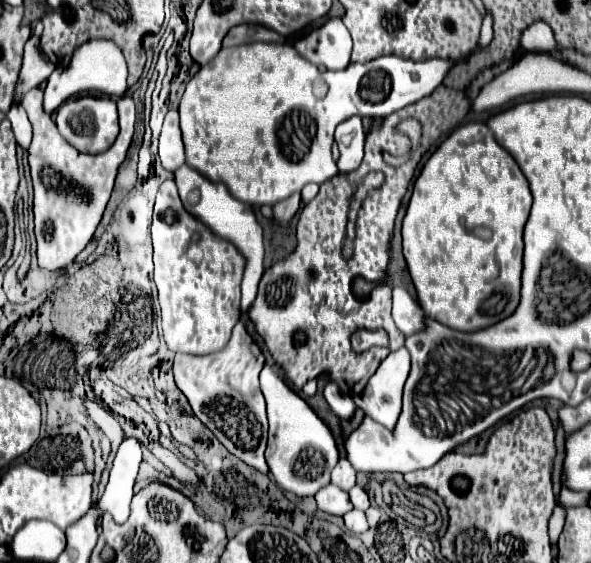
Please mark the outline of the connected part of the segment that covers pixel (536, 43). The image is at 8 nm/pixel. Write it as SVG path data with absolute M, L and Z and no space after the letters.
M543 21L527 27L527 31L521 35L521 47L525 51L559 51L559 43L555 41L549 25Z

